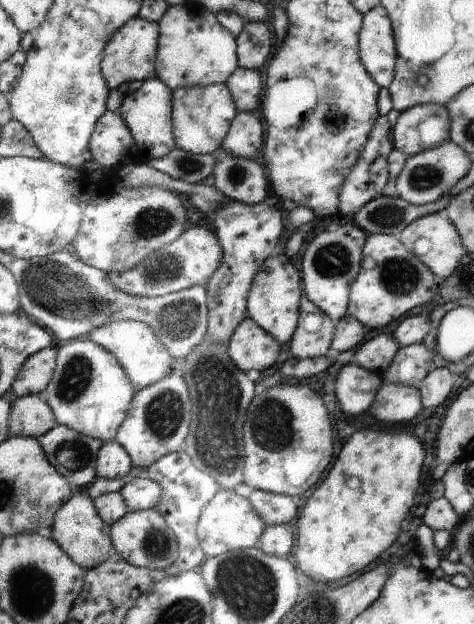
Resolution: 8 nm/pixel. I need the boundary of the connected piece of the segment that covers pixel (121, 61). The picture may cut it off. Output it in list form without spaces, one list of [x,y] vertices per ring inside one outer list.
[[[141,16],[121,26],[117,34],[109,40],[109,46],[103,56],[103,76],[107,78],[107,86],[117,90],[125,82],[147,82],[159,76],[157,72],[157,56],[159,56],[159,38],[161,38],[161,24],[149,22]]]

